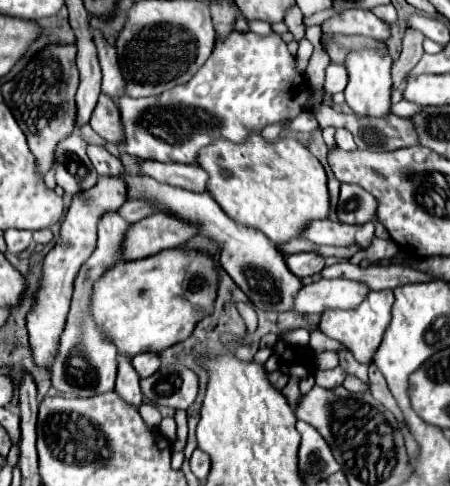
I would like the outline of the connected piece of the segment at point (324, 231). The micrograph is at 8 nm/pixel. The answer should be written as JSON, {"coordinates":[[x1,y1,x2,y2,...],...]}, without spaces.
{"coordinates":[[330,219,312,221,300,231,300,237,306,241,312,241,316,245,352,245,358,243,362,247,368,247,374,239,374,225,344,225,334,223]]}

